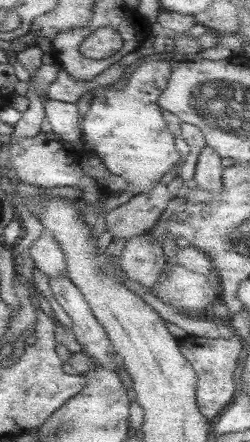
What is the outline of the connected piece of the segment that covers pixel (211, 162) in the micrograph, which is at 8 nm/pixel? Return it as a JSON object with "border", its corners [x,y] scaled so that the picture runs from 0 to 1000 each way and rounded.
{"border":[[[836,328],[808,335],[776,391],[780,412],[800,428],[856,441],[872,441],[888,432],[896,378],[884,364],[884,353]]]}

